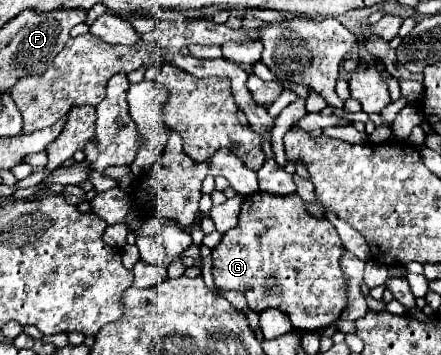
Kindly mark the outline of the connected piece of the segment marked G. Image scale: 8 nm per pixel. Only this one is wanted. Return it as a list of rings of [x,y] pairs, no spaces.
[[[255,192],[245,196],[239,222],[213,248],[213,278],[221,290],[235,290],[247,298],[253,312],[277,308],[289,316],[293,328],[317,332],[339,320],[347,304],[347,286],[339,268],[343,244],[335,226],[307,214],[301,198]]]

